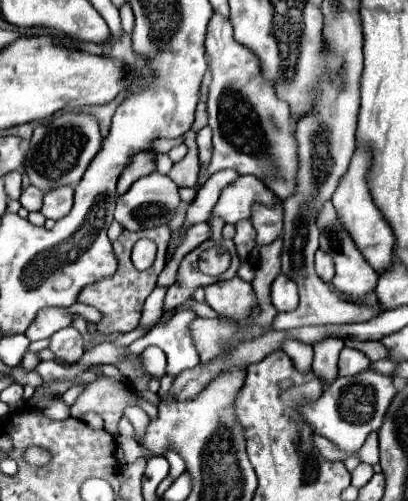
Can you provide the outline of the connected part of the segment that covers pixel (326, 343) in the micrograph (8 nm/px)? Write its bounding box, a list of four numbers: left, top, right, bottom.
[314,338,344,388]

